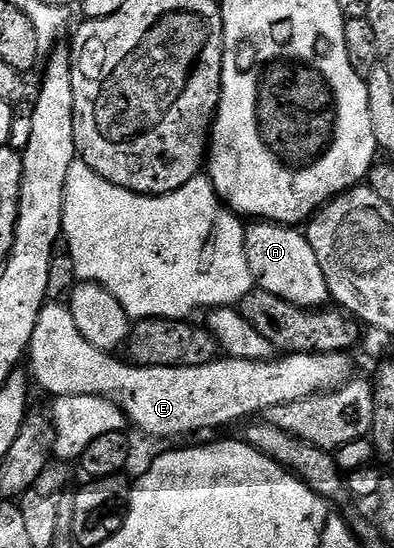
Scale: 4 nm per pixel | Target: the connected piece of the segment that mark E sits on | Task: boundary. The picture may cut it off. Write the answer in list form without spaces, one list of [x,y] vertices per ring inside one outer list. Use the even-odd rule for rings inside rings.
[[[49,302],[39,312],[39,324],[35,324],[35,336],[29,345],[29,353],[27,355],[27,370],[31,375],[32,381],[37,382],[43,389],[49,393],[49,396],[56,396],[62,398],[63,396],[99,396],[100,398],[111,398],[116,400],[121,409],[124,410],[126,419],[130,423],[133,422],[145,434],[150,434],[153,438],[175,438],[179,434],[191,434],[195,430],[211,430],[215,426],[227,426],[231,422],[237,422],[240,418],[248,419],[250,416],[260,415],[268,406],[275,404],[287,404],[295,400],[303,400],[312,394],[324,394],[326,390],[336,390],[337,387],[342,386],[343,383],[348,382],[350,378],[354,377],[355,370],[353,370],[353,362],[349,359],[348,353],[344,354],[287,354],[278,357],[276,360],[267,362],[256,362],[255,360],[239,360],[238,358],[231,358],[228,356],[218,357],[216,362],[208,362],[202,366],[195,368],[187,368],[186,366],[135,366],[128,361],[122,360],[120,362],[117,356],[114,356],[110,351],[100,350],[95,348],[95,344],[89,344],[79,332],[79,328],[75,328],[75,320],[71,316],[68,305],[59,302]]]

